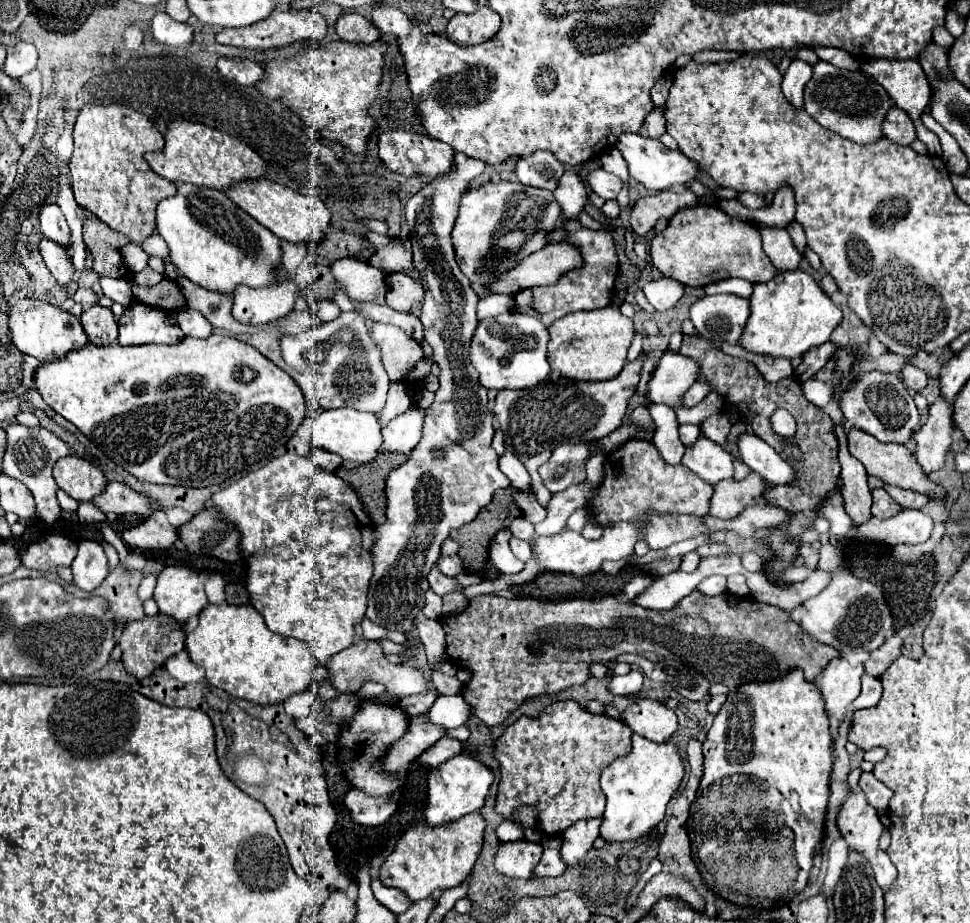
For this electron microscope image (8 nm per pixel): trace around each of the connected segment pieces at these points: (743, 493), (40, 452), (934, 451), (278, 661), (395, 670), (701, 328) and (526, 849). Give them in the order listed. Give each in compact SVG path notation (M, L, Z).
M752 472L742 482L728 478L714 486L714 496L710 500L710 516L720 520L732 520L744 512L746 506L756 504L760 492L764 490L764 480Z
M10 424L6 428L6 436L8 436L8 446L2 462L2 472L20 480L24 486L30 488L30 492L36 498L36 514L48 524L52 524L60 517L61 512L56 495L59 487L54 480L52 469L58 458L72 454L72 450L66 446L66 442L56 438L56 434L52 434L42 426L28 428L22 424Z
M938 396L930 406L928 422L912 432L912 456L920 464L922 472L928 476L944 466L946 452L952 444L952 404Z
M210 604L200 612L198 626L188 632L186 636L186 648L190 652L190 658L196 666L202 666L206 670L208 684L236 696L250 700L258 706L268 704L280 704L288 700L292 694L308 690L314 678L318 678L318 666L310 652L310 648L296 640L296 638L284 638L280 634L274 634L264 624L264 618L260 612L256 612L254 606L232 606L232 604Z
M362 640L360 644L354 644L350 648L346 648L344 652L338 652L332 658L332 664L328 664L330 670L330 680L334 682L334 686L340 692L358 692L360 686L366 680L374 680L374 682L382 682L386 686L386 690L390 694L394 694L396 698L404 698L404 696L414 696L414 694L426 694L430 682L424 676L424 670L404 664L392 664L384 658L382 648L374 642L374 640Z
M734 294L704 296L690 308L690 320L696 330L716 346L738 346L748 316L748 300Z
M526 840L502 842L496 852L496 870L508 878L532 878L542 858L542 844Z

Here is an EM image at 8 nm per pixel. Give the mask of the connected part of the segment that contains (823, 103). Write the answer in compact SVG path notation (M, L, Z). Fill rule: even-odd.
M824 60L814 64L814 76L804 88L804 110L820 126L856 144L876 144L884 138L882 122L890 108L892 100L888 92L876 80L872 80L872 76L862 70L840 70Z

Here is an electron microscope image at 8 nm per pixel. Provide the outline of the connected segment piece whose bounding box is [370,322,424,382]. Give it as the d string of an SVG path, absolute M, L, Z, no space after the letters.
M374 322L372 324L372 338L382 350L382 362L392 382L402 382L408 372L416 368L416 364L424 358L422 346L408 338L406 332L392 324Z

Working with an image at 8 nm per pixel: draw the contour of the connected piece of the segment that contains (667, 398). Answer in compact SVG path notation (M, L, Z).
M666 352L648 384L650 400L670 408L682 408L682 396L700 378L700 364L694 358Z

